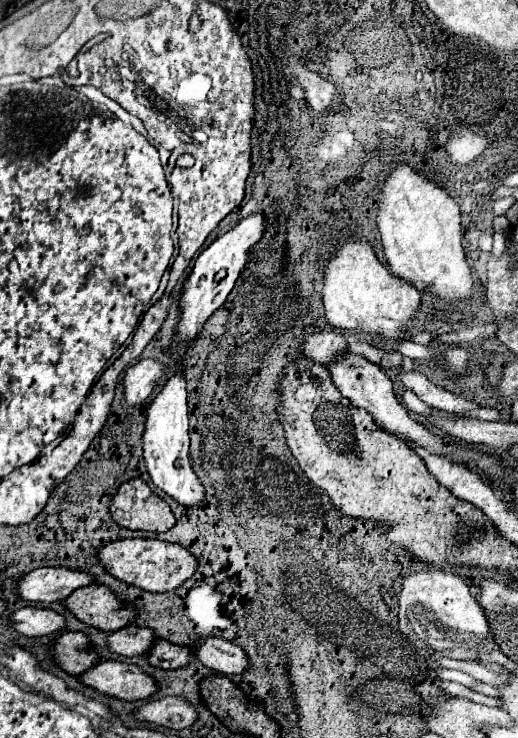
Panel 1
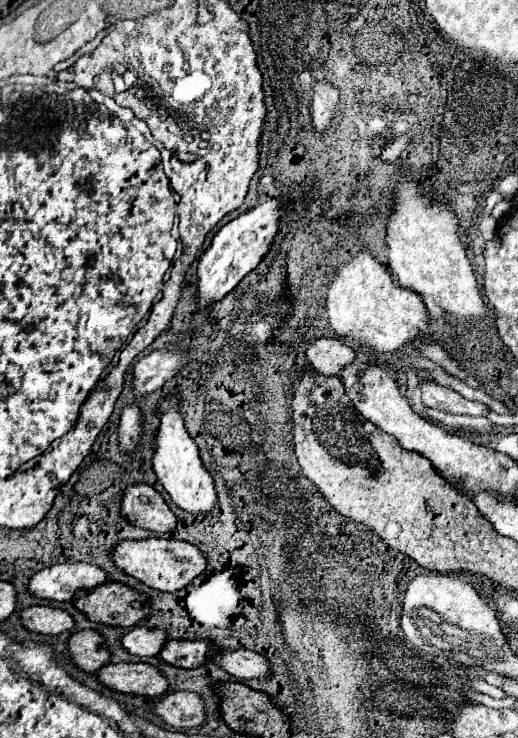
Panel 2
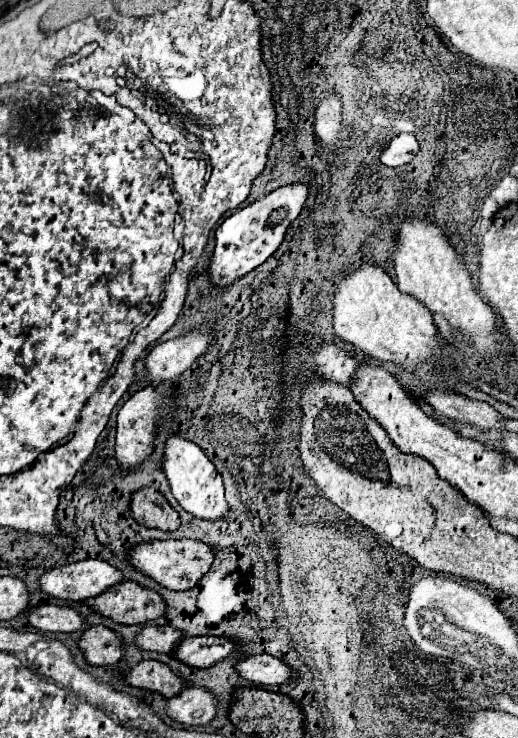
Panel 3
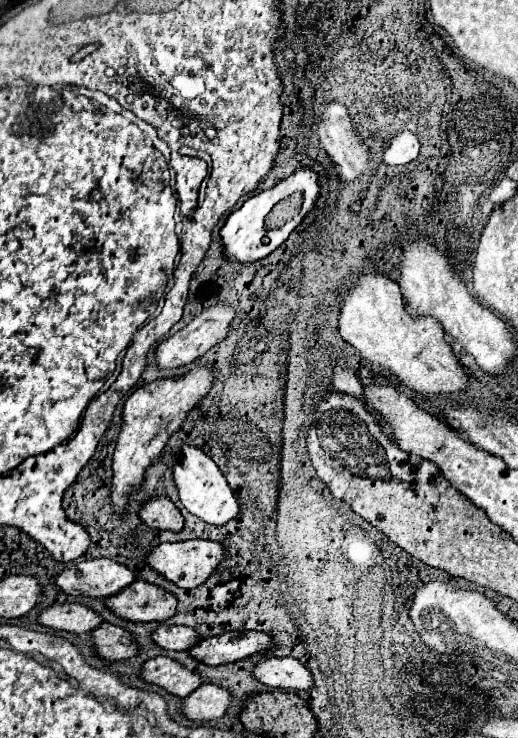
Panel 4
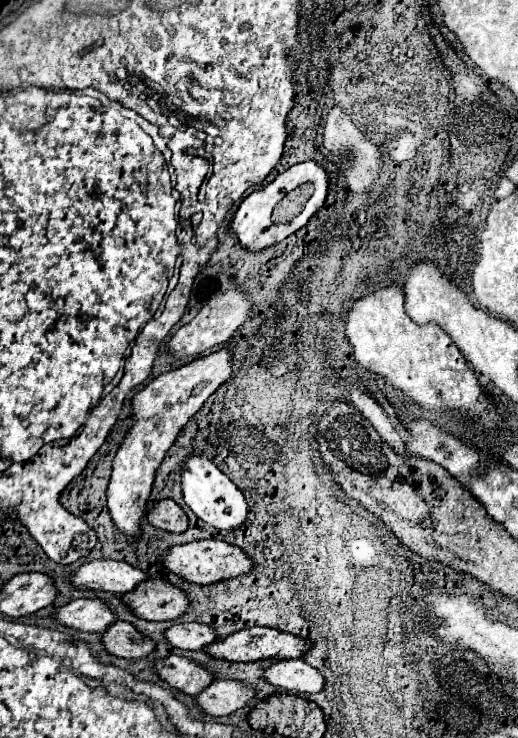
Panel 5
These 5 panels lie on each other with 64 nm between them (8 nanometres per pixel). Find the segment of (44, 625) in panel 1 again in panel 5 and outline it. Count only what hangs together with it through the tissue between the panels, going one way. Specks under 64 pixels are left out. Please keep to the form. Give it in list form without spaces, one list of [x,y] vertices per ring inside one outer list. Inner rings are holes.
[[[72,600],[66,606],[52,612],[52,618],[80,632],[104,632],[108,624],[114,622],[114,614],[100,600]]]

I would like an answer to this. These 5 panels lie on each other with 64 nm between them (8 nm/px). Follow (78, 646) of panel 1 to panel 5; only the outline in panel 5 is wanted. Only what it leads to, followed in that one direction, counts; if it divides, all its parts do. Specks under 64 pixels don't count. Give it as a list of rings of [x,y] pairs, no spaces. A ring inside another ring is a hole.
[[[114,622],[102,632],[108,654],[118,658],[142,658],[154,650],[154,644],[128,622]]]

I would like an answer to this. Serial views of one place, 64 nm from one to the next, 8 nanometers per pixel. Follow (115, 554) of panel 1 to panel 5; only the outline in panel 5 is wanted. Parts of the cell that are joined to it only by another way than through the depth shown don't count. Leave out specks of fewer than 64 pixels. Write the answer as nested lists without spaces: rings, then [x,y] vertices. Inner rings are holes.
[[[216,538],[172,546],[166,550],[166,554],[160,558],[160,562],[168,572],[180,576],[184,582],[190,582],[190,584],[212,584],[212,582],[218,582],[224,578],[248,574],[248,570],[252,570],[252,562],[248,560],[248,556],[244,552],[240,552],[240,548],[236,548],[228,542],[216,540]]]

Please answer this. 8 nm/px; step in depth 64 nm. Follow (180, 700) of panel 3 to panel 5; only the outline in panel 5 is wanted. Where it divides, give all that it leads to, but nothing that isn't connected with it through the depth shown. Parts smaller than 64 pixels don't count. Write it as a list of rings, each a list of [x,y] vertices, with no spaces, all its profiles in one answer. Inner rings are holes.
[[[214,680],[194,698],[194,702],[208,716],[228,716],[252,698],[252,686],[244,686],[234,680]]]

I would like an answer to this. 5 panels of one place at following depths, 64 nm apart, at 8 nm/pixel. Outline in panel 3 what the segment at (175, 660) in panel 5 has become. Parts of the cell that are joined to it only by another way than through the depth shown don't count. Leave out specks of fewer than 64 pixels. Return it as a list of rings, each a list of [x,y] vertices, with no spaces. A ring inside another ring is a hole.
[[[144,660],[124,674],[124,682],[134,688],[158,692],[164,698],[176,696],[184,688],[182,680],[164,664],[156,660]]]

